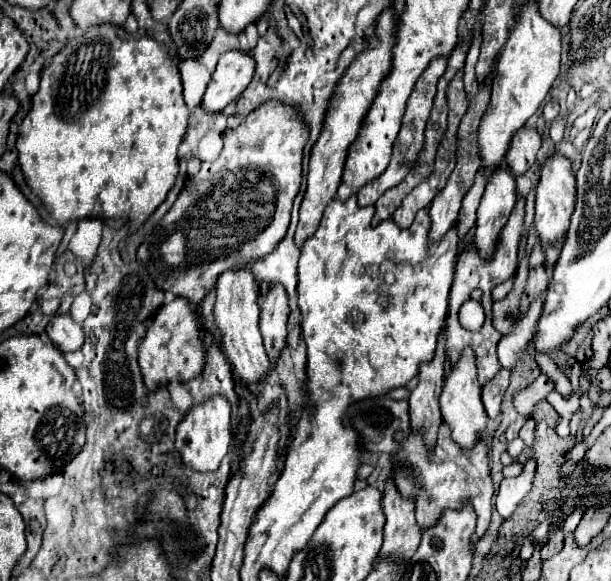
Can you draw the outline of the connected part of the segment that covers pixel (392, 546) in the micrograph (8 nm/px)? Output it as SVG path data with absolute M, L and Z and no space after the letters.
M388 478L384 484L382 504L386 514L386 526L380 558L390 554L394 558L404 558L408 562L412 554L418 550L424 532L414 516L416 500L404 498L396 488L394 478Z

